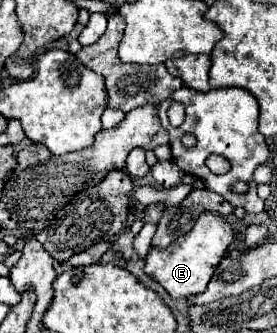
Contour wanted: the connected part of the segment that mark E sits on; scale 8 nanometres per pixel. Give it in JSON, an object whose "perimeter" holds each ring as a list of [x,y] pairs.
{"perimeter":[[[203,213],[187,235],[175,239],[167,249],[151,247],[145,257],[145,273],[157,281],[173,299],[191,297],[205,291],[209,279],[213,277],[221,257],[233,241],[231,225],[219,213]]]}

